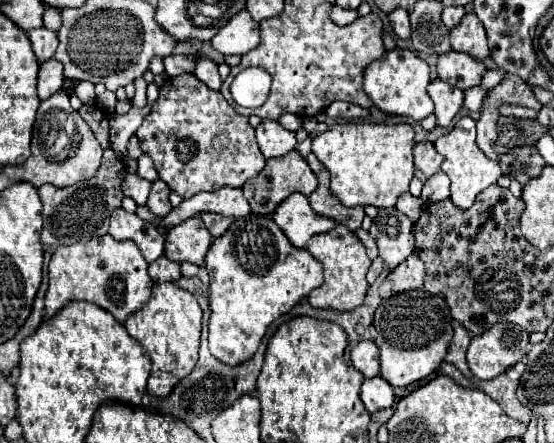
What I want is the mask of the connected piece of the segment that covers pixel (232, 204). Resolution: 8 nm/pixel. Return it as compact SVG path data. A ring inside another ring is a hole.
M219 188L215 192L199 192L193 198L183 200L181 206L173 208L173 212L163 218L161 228L171 228L191 216L197 216L199 212L217 212L229 218L239 218L247 216L251 208L241 188Z

